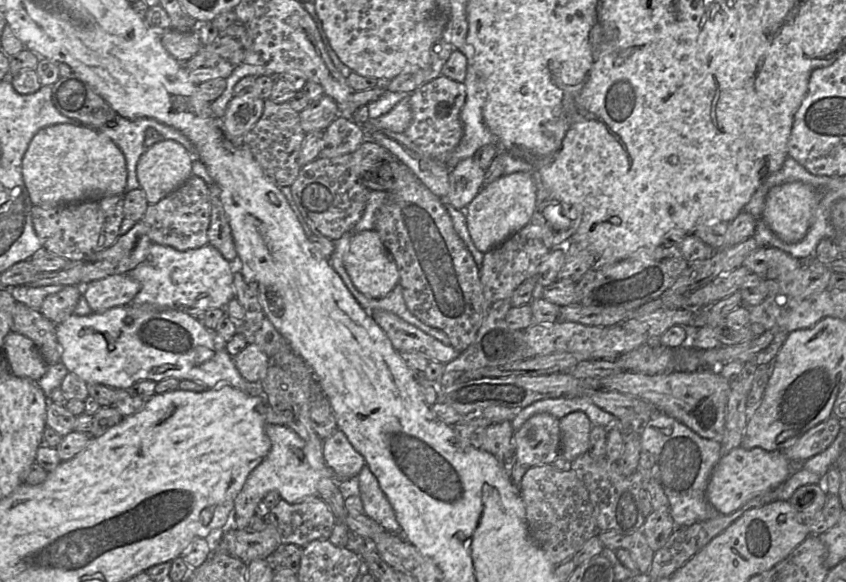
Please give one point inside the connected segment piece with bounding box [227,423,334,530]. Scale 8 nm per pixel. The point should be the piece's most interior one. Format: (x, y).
(286, 470)

